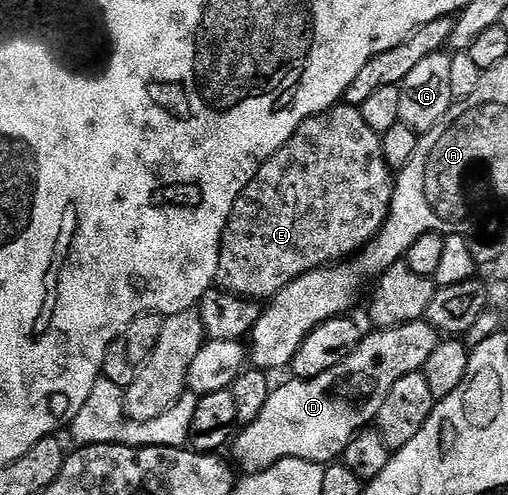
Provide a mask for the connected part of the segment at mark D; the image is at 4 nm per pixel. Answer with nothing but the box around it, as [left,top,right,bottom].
[233,320,441,475]

